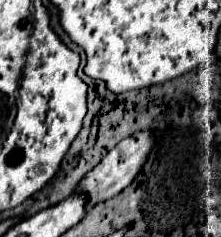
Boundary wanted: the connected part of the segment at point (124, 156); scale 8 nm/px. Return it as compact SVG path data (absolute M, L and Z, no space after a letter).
M141 131L141 133L135 133L127 139L123 139L121 143L117 143L101 161L97 167L93 167L79 183L77 183L77 189L75 193L83 193L87 195L87 201L91 205L97 205L97 203L103 203L115 195L119 195L133 179L135 175L139 173L139 169L143 167L149 151L151 151L151 145L153 145L153 137L151 133L147 131Z

